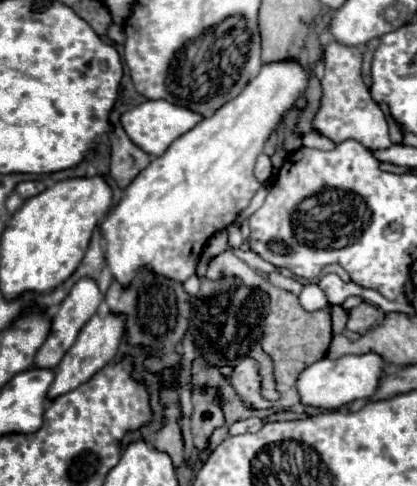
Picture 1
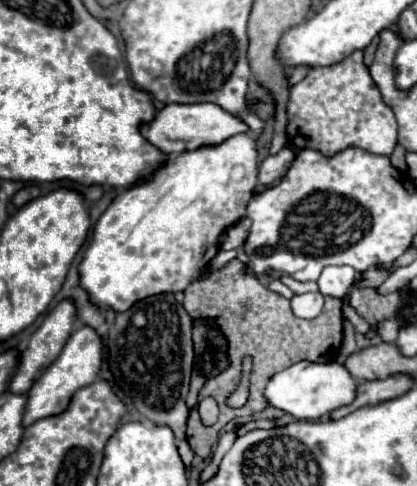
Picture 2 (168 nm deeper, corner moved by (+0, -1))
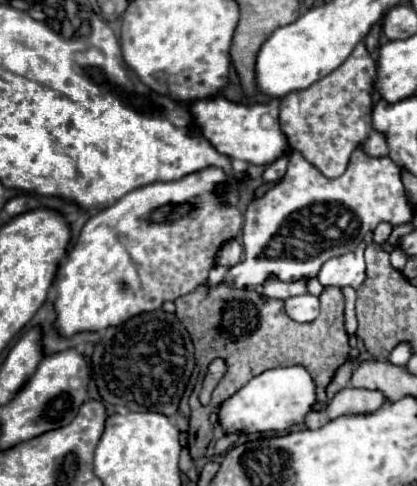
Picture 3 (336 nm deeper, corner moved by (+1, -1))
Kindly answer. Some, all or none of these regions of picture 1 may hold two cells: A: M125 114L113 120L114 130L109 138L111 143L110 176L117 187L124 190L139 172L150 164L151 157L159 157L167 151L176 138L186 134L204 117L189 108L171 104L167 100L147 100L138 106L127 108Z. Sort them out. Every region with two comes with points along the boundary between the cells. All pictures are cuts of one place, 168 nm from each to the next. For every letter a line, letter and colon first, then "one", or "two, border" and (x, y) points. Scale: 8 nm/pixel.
A: two, border (118, 119), (128, 137), (150, 157)

